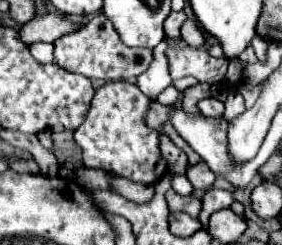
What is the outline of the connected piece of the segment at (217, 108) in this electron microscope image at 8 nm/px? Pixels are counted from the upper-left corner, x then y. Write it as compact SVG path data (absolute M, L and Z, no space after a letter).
M209 96L209 98L205 98L205 100L199 102L199 110L201 110L201 114L205 114L209 118L221 118L225 108L223 108L223 102L221 100Z

